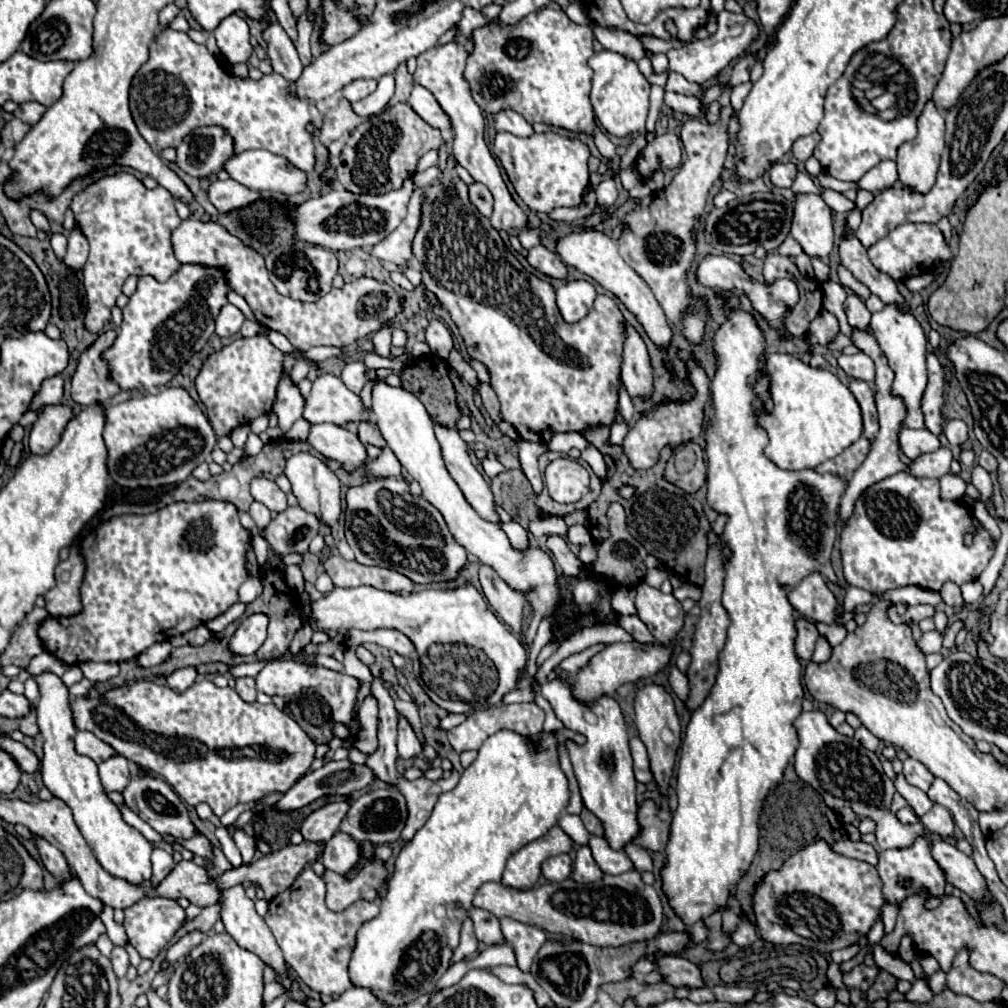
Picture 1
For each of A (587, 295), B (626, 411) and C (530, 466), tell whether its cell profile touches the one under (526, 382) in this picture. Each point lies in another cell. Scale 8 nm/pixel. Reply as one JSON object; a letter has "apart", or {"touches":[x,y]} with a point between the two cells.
{"A":{"touches":[562,315]},"B":{"touches":[617,396]},"C":{"touches":[532,441]}}

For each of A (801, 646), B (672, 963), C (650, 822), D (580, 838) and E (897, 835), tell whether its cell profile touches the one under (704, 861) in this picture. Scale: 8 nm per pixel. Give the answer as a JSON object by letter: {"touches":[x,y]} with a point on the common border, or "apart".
{"A":{"touches":[796,638]},"B":"apart","C":{"touches":[669,833]},"D":"apart","E":{"touches":[797,736]}}

